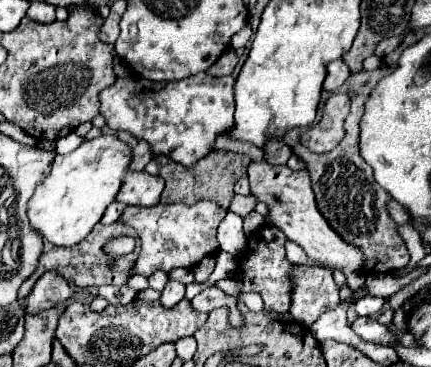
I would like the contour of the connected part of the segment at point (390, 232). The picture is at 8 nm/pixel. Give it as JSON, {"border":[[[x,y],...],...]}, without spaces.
{"border":[[[383,63],[375,71],[353,73],[343,83],[343,87],[339,91],[347,93],[351,97],[351,111],[345,121],[347,135],[339,143],[339,147],[335,147],[333,151],[327,151],[327,153],[313,153],[301,143],[301,139],[299,139],[299,147],[295,147],[295,155],[299,155],[305,161],[305,167],[311,173],[319,211],[323,211],[323,215],[327,217],[331,227],[335,227],[335,231],[339,231],[339,235],[343,235],[343,239],[347,239],[347,243],[353,243],[363,249],[365,259],[367,259],[365,271],[371,271],[371,273],[397,271],[409,263],[407,245],[397,231],[397,223],[391,219],[391,215],[387,211],[387,203],[391,201],[391,195],[375,183],[373,169],[365,163],[365,159],[359,153],[359,123],[363,117],[365,101],[367,101],[371,89],[375,87],[375,83],[379,83],[391,71],[393,71],[393,65]]]}

